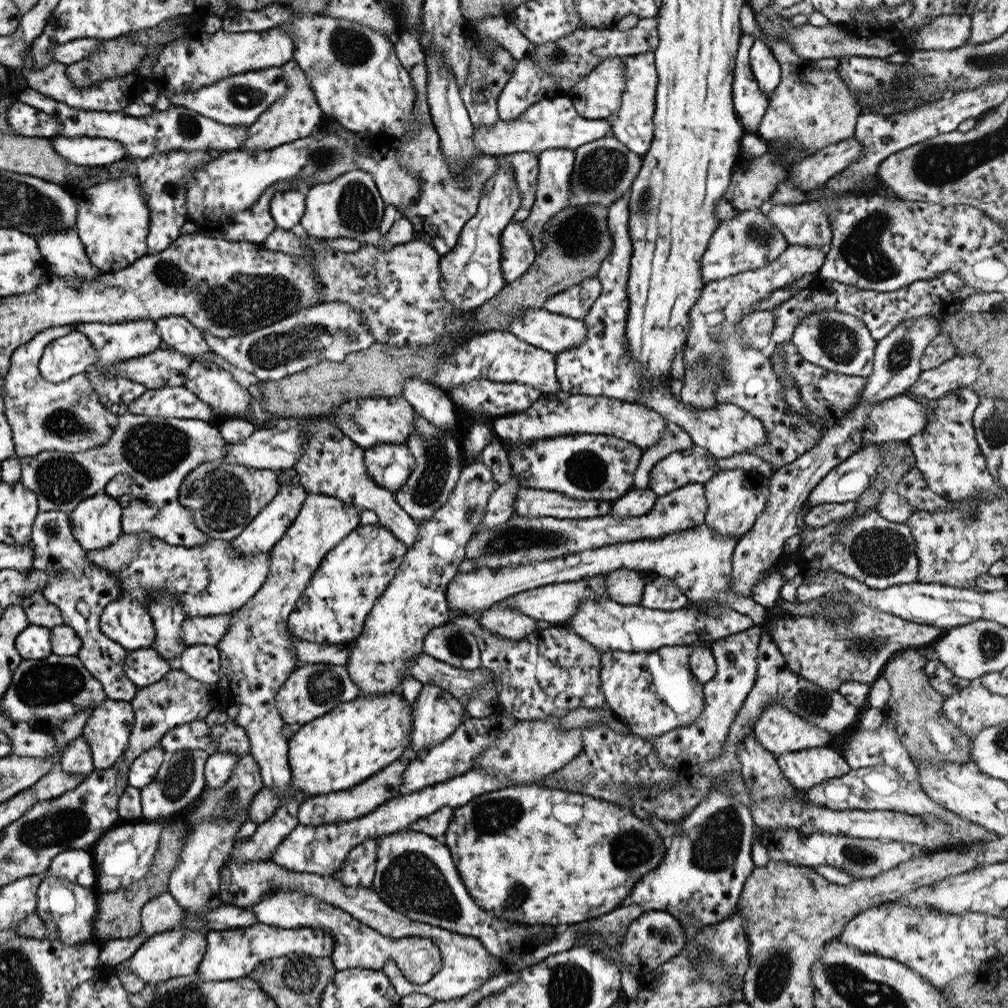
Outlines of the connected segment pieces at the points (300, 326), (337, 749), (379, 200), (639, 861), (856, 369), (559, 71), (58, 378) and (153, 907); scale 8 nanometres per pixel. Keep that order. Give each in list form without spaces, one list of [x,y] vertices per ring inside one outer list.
[[[325,302],[285,317],[250,334],[218,338],[203,332],[207,346],[226,362],[254,374],[260,381],[283,379],[323,362],[342,363],[348,354],[372,347],[376,342],[362,324],[360,312],[342,302]]]
[[[396,692],[362,697],[358,695],[350,702],[340,703],[324,716],[296,727],[293,737],[287,741],[292,787],[298,788],[300,793],[308,793],[310,797],[326,795],[352,788],[387,768],[398,760],[411,744],[412,710],[413,704],[408,704],[403,695]]]
[[[352,169],[332,182],[318,183],[308,188],[305,194],[305,211],[299,223],[314,238],[351,238],[359,240],[362,245],[371,244],[388,252],[392,250],[392,244],[388,244],[390,240],[386,240],[386,236],[380,232],[384,208],[385,202],[373,176],[364,170]]]
[[[538,784],[512,786],[501,788],[496,790],[496,792],[480,794],[480,796],[470,800],[465,806],[454,809],[454,815],[452,815],[448,823],[448,830],[444,832],[441,839],[448,847],[449,853],[452,854],[452,860],[455,862],[461,881],[478,907],[486,913],[490,913],[493,917],[502,921],[510,921],[513,924],[551,925],[554,927],[565,927],[584,922],[591,918],[604,916],[622,907],[622,902],[631,895],[631,888],[635,887],[635,884],[640,882],[647,872],[659,866],[669,847],[666,846],[664,839],[658,835],[658,831],[654,829],[654,826],[640,821],[639,816],[635,814],[635,810],[622,809],[622,807],[590,795],[570,793]]]
[[[824,309],[808,315],[796,327],[791,343],[804,361],[846,376],[868,377],[873,372],[876,341],[866,324],[847,313]]]
[[[657,16],[643,18],[638,21],[634,28],[625,31],[620,31],[617,28],[578,29],[554,42],[541,44],[536,47],[532,55],[535,56],[540,66],[556,79],[561,92],[567,93],[572,86],[576,86],[580,82],[580,77],[586,76],[600,61],[642,54],[649,50],[655,51],[659,45],[658,21]]]
[[[75,331],[47,344],[40,358],[39,373],[44,380],[59,383],[90,370],[96,360],[98,353],[88,337]]]
[[[164,892],[150,899],[141,910],[142,932],[138,934],[140,946],[155,934],[181,926],[185,916],[184,909],[174,901],[169,892]]]

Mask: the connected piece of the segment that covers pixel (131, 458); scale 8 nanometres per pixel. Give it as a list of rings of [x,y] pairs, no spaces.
[[[123,409],[116,411],[116,415],[118,416],[118,428],[102,446],[89,448],[78,453],[46,450],[34,456],[18,457],[22,483],[37,496],[39,510],[42,512],[58,510],[71,513],[78,503],[103,491],[106,484],[119,474],[132,474],[134,478],[130,485],[129,496],[134,504],[128,506],[121,516],[122,532],[124,534],[149,532],[172,546],[184,548],[202,546],[209,539],[209,536],[196,526],[193,510],[178,502],[179,488],[184,477],[199,464],[226,460],[227,442],[219,433],[219,428],[192,418],[170,420],[163,418],[163,416],[135,415]]]

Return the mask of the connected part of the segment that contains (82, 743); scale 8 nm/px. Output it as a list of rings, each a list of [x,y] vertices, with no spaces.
[[[81,736],[65,744],[59,762],[68,775],[90,775],[95,770],[89,744]]]

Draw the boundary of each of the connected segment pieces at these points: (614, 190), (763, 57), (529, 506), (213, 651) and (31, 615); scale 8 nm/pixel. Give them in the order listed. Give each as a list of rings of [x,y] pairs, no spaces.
[[[608,135],[592,141],[575,150],[572,174],[569,178],[571,197],[569,206],[577,208],[585,204],[599,204],[609,207],[631,188],[641,167],[642,157],[632,152],[616,137]]]
[[[756,39],[749,52],[750,66],[764,95],[771,92],[780,84],[780,65],[771,51],[771,47],[765,42]]]
[[[519,488],[513,502],[518,516],[552,516],[554,518],[592,518],[608,515],[611,512],[610,500],[576,500],[559,492],[549,490]]]
[[[194,645],[184,649],[177,661],[177,667],[188,676],[216,684],[222,676],[220,655],[217,646]]]
[[[36,591],[22,599],[21,607],[25,610],[30,625],[48,628],[64,625],[61,610],[48,602],[41,592]]]

